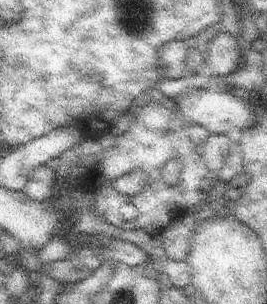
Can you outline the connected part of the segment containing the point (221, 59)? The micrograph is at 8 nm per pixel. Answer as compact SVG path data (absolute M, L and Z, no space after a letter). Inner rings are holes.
M218 31L211 42L206 59L215 74L224 78L236 70L242 51L241 44L242 41L231 33Z

